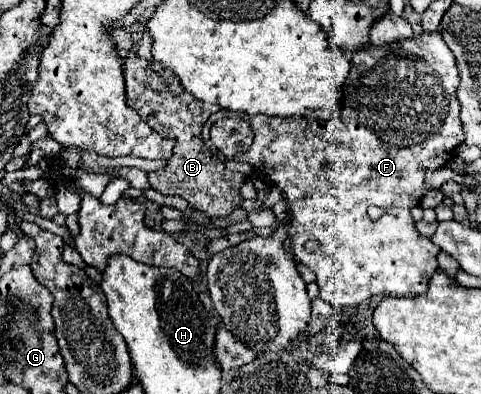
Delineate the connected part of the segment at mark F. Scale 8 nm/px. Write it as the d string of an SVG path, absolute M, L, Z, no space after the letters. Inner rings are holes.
M422 31L420 35L402 39L402 41L394 41L388 45L372 45L366 43L362 45L358 51L352 53L352 69L350 75L346 79L344 85L344 99L342 99L342 113L336 119L328 119L328 121L320 121L320 119L312 119L312 117L270 117L270 115L248 115L248 121L256 133L252 147L242 153L238 157L238 161L246 161L250 165L254 165L258 169L258 173L270 181L272 185L276 185L288 205L288 215L294 217L290 219L290 227L288 227L288 235L294 239L294 253L298 255L298 259L310 267L316 275L316 283L320 287L320 297L326 299L328 303L332 303L332 307L350 306L356 307L358 303L370 299L370 297L416 297L416 295L424 295L428 289L428 281L430 277L436 273L438 263L436 263L436 255L440 253L440 247L434 245L428 237L422 237L416 229L414 229L414 219L410 217L410 209L416 207L422 197L430 191L424 175L428 169L440 169L446 167L454 161L458 145L464 141L464 129L462 129L462 121L460 121L460 107L458 107L458 99L456 99L456 89L458 89L458 69L454 63L454 55L450 51L450 47L444 43L440 31L428 33ZM308 239L316 239L320 241L320 249L318 253L306 253L304 251L304 243Z

